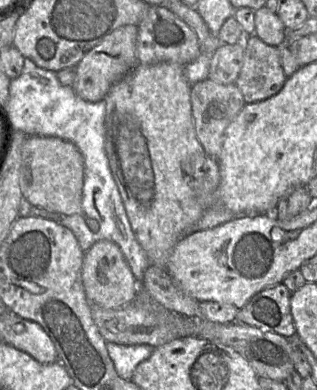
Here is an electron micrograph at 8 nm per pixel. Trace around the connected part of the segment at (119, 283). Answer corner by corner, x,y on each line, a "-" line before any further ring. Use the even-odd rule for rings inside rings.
109,240
96,242
84,254
82,283
86,297
92,306
118,309
132,302
139,293
135,278
119,246

